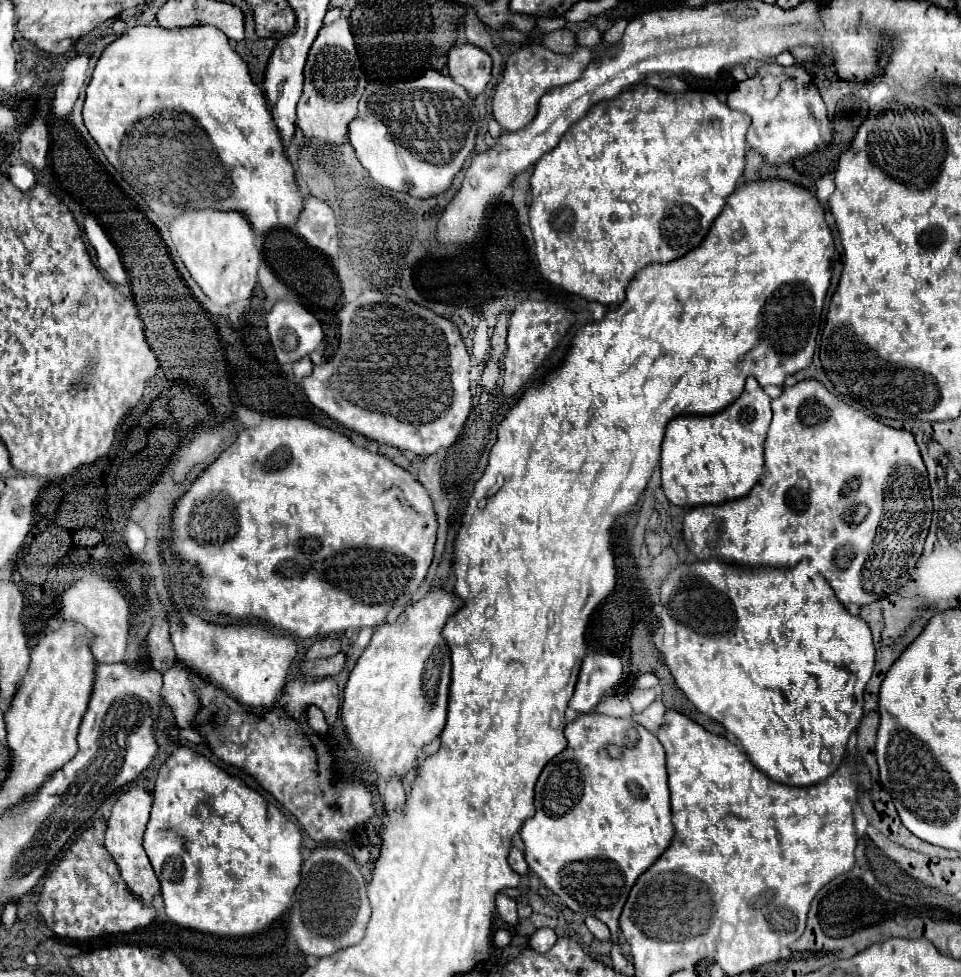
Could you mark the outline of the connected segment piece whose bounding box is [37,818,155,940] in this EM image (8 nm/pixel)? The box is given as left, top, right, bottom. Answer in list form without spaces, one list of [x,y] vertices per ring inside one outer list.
[[[95,820],[63,854],[55,870],[45,878],[41,898],[37,902],[45,924],[59,938],[87,940],[101,934],[131,932],[135,928],[149,926],[155,918],[155,908],[143,904],[135,896],[119,874],[119,866],[107,852],[103,836],[107,830],[107,820]]]

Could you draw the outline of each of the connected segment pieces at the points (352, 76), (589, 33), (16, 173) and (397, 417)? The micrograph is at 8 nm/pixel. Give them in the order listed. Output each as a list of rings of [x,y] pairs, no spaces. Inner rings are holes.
[[[343,16],[331,24],[325,24],[311,46],[305,64],[303,94],[297,104],[297,122],[307,138],[323,138],[337,142],[347,136],[347,124],[357,116],[357,102],[367,86],[367,78],[361,70],[361,58],[357,56],[355,40],[349,20]]]
[[[585,28],[585,30],[579,30],[577,32],[579,34],[579,44],[581,46],[589,46],[589,48],[593,48],[595,44],[593,42],[601,42],[601,34],[599,34],[599,30],[597,28]]]
[[[17,164],[17,166],[11,166],[11,168],[9,168],[9,180],[11,180],[19,190],[27,192],[27,190],[35,184],[37,176],[35,176],[35,172],[33,172],[27,164]]]
[[[365,290],[355,302],[345,304],[339,312],[339,322],[343,336],[339,352],[301,380],[307,400],[329,418],[369,440],[391,444],[417,456],[431,456],[441,448],[449,448],[461,434],[471,408],[471,358],[459,328],[407,298],[375,290]]]

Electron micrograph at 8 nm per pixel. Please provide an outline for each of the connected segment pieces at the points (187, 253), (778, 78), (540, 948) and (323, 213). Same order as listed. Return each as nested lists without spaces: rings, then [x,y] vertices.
[[[183,212],[171,222],[169,232],[181,262],[211,302],[219,306],[229,306],[237,300],[251,298],[257,282],[261,254],[255,248],[257,236],[241,212]]]
[[[763,64],[753,78],[747,78],[745,82],[735,84],[735,88],[729,92],[727,106],[731,110],[747,112],[751,116],[751,128],[747,132],[747,142],[771,164],[791,162],[797,156],[815,152],[825,144],[823,138],[831,134],[831,120],[827,118],[819,88],[813,84],[813,78],[807,74],[803,66],[781,68],[779,64]]]
[[[539,928],[539,930],[529,938],[529,946],[531,946],[535,952],[543,954],[543,952],[547,952],[547,950],[555,944],[555,940],[557,940],[557,936],[555,936],[555,932],[553,932],[551,928]]]
[[[307,196],[305,210],[297,222],[297,232],[313,248],[321,250],[331,260],[337,260],[339,238],[337,238],[335,216],[333,216],[333,210],[325,202],[313,196]]]

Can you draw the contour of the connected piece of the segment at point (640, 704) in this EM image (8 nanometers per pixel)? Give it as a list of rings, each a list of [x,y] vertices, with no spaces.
[[[635,688],[635,690],[629,692],[629,700],[631,700],[633,712],[641,712],[655,700],[655,690],[639,690],[639,688]]]

